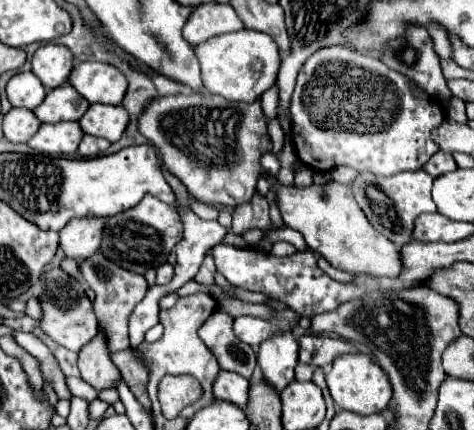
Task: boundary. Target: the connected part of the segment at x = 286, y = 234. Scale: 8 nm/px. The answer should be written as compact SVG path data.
M283 227L283 229L269 231L269 233L267 233L265 236L265 239L271 243L275 243L277 241L289 242L294 245L298 251L304 251L308 247L301 233L289 227Z

